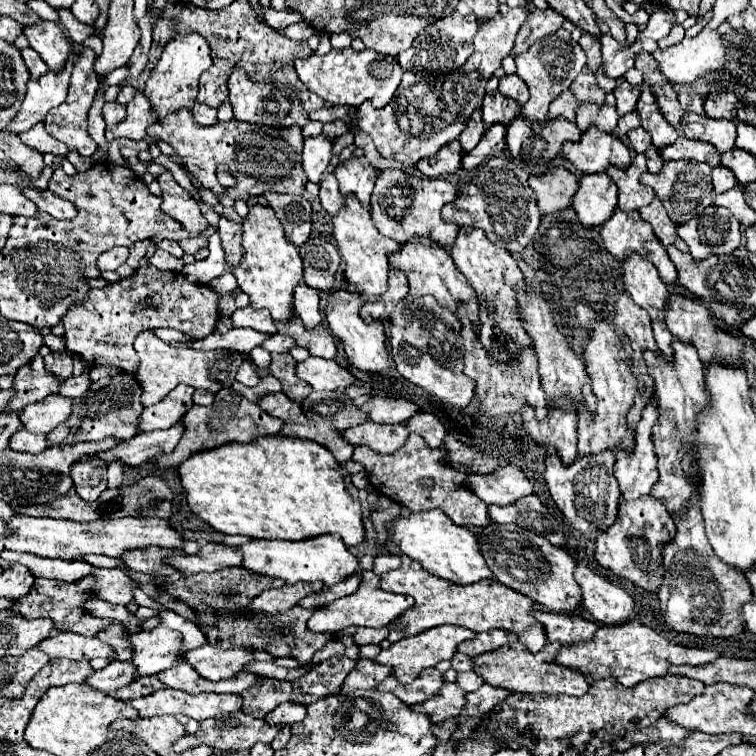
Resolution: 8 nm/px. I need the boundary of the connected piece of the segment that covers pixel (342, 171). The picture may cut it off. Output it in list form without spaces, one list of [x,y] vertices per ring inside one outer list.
[[[349,157],[335,167],[335,177],[343,195],[355,193],[363,207],[369,207],[369,197],[377,179],[377,171],[369,165],[365,157]]]

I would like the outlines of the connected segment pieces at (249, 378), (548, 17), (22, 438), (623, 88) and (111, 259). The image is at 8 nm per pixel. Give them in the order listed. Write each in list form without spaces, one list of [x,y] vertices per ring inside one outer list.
[[[245,360],[245,365],[239,369],[237,381],[243,383],[243,385],[247,385],[247,387],[255,387],[259,383],[259,375],[253,371],[253,367],[249,365],[248,360]]]
[[[547,7],[545,11],[533,9],[527,15],[527,21],[521,25],[519,35],[515,39],[515,47],[511,53],[517,55],[517,53],[527,51],[537,39],[541,39],[549,33],[555,33],[563,25],[563,21],[565,21],[565,17],[561,17],[553,7]]]
[[[27,429],[17,431],[11,441],[9,447],[13,451],[27,451],[27,453],[41,453],[47,449],[47,441],[43,433],[29,433]]]
[[[623,81],[621,85],[615,87],[613,93],[615,93],[615,97],[617,97],[617,113],[619,113],[619,115],[625,115],[625,113],[629,113],[629,111],[635,109],[641,91],[639,91],[639,87],[633,87],[631,83]]]
[[[113,247],[113,249],[109,249],[105,255],[101,255],[97,259],[97,265],[99,265],[101,271],[115,271],[127,257],[129,257],[127,247]]]

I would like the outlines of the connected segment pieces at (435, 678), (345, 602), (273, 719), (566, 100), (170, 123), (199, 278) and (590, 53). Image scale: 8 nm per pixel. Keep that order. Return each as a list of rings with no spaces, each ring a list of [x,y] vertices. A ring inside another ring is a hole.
[[[431,667],[431,669],[423,669],[421,675],[409,683],[409,685],[401,685],[399,681],[395,681],[395,677],[387,677],[379,683],[379,691],[391,691],[395,693],[403,703],[407,705],[415,705],[415,703],[421,703],[421,701],[427,701],[429,697],[435,697],[439,691],[441,691],[441,685],[443,685],[443,675]]]
[[[363,571],[361,577],[361,585],[355,593],[351,593],[349,597],[337,599],[329,605],[325,605],[325,609],[319,609],[313,613],[313,617],[309,619],[309,629],[315,633],[337,633],[339,629],[345,629],[349,625],[357,625],[357,627],[385,627],[389,621],[393,621],[395,617],[399,617],[401,613],[405,613],[405,609],[409,609],[409,605],[413,605],[413,597],[405,597],[405,595],[395,595],[389,593],[385,589],[381,589],[381,577],[375,571]]]
[[[289,703],[273,709],[273,713],[265,717],[265,721],[273,725],[293,725],[303,719],[305,719],[305,705],[289,705]]]
[[[571,89],[563,91],[555,101],[553,105],[549,107],[549,119],[555,119],[555,117],[565,117],[569,121],[575,121],[575,109],[577,109],[577,99],[573,97]]]
[[[179,109],[179,113],[171,113],[169,117],[165,117],[165,121],[157,121],[157,123],[149,125],[147,135],[153,137],[153,139],[161,139],[161,141],[169,143],[177,151],[177,157],[183,161],[183,165],[187,165],[187,169],[201,181],[201,185],[207,187],[213,193],[227,191],[225,187],[221,187],[221,183],[217,179],[217,165],[227,165],[231,175],[237,179],[235,193],[231,193],[233,199],[237,199],[237,197],[247,199],[251,195],[261,195],[265,191],[293,193],[293,195],[303,195],[305,193],[307,177],[305,177],[305,171],[301,169],[303,133],[301,133],[301,129],[297,129],[297,125],[293,125],[289,129],[269,129],[269,125],[249,125],[247,121],[231,119],[231,121],[225,121],[225,123],[203,127],[195,121],[191,109]]]
[[[219,235],[209,237],[209,257],[203,261],[195,261],[191,265],[185,265],[181,271],[189,281],[209,285],[215,277],[225,273],[225,253],[219,241]]]
[[[583,33],[579,45],[587,53],[587,65],[597,71],[601,67],[601,43],[597,41],[597,37],[589,37],[589,33]]]

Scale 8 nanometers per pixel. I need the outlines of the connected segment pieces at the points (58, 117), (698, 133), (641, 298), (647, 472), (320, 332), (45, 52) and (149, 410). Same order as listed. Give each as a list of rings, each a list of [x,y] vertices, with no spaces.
[[[83,49],[77,59],[75,59],[75,65],[73,65],[73,73],[71,73],[71,83],[69,83],[69,93],[67,93],[67,99],[65,103],[61,103],[59,107],[51,109],[45,117],[45,127],[47,127],[47,133],[51,137],[55,137],[57,141],[65,143],[69,147],[69,151],[79,151],[81,155],[93,155],[95,149],[97,149],[97,143],[91,139],[89,131],[87,131],[87,113],[89,113],[89,107],[93,103],[93,97],[95,97],[95,91],[99,87],[99,77],[93,69],[93,61],[95,61],[95,53],[93,49]]]
[[[685,113],[681,119],[681,127],[685,137],[689,139],[703,139],[717,147],[719,153],[733,149],[735,145],[735,123],[733,121],[713,121],[705,115]]]
[[[629,253],[629,257],[621,259],[623,269],[623,283],[625,291],[631,295],[631,299],[641,305],[653,323],[653,333],[659,351],[669,359],[673,355],[671,339],[663,317],[665,317],[665,299],[667,299],[667,285],[661,281],[655,265],[649,265],[645,257],[639,253]]]
[[[651,395],[651,399],[647,401],[641,421],[635,427],[635,449],[633,451],[625,451],[625,449],[617,449],[615,457],[615,477],[619,481],[621,487],[621,497],[631,501],[631,499],[639,499],[641,495],[647,495],[653,487],[653,483],[659,479],[659,469],[657,469],[657,457],[653,451],[653,427],[657,425],[657,397]]]
[[[293,315],[289,321],[275,321],[275,325],[277,325],[277,333],[293,337],[297,341],[297,345],[309,349],[311,355],[323,357],[323,359],[335,359],[335,355],[337,355],[335,339],[323,325],[305,329],[297,315]]]
[[[41,21],[41,25],[29,25],[23,29],[29,47],[35,49],[51,71],[63,69],[71,55],[71,43],[65,31],[53,21]]]
[[[177,385],[163,401],[145,407],[143,415],[141,415],[141,423],[139,423],[139,431],[155,431],[155,429],[169,429],[175,423],[179,423],[179,419],[183,417],[183,413],[187,413],[193,407],[193,387],[189,385]]]

